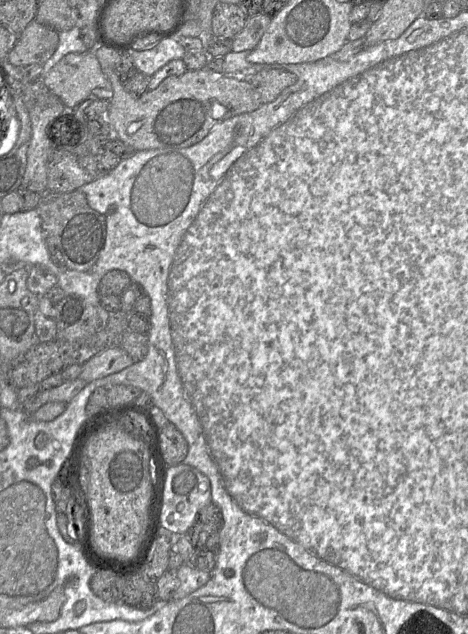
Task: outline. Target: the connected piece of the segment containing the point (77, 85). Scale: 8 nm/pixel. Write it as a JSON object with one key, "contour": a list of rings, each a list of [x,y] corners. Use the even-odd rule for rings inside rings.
{"contour":[[[94,51],[69,53],[55,64],[46,75],[43,75],[42,68],[41,81],[62,101],[67,109],[79,102],[84,102],[96,88],[111,89],[110,82],[105,76]]]}

